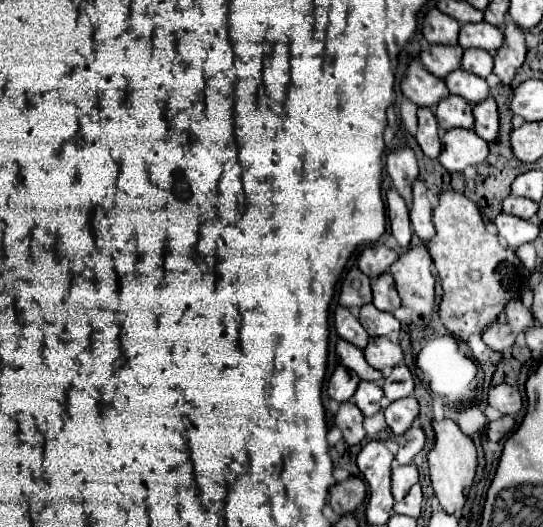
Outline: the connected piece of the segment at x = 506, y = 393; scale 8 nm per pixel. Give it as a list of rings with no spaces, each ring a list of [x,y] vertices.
[[[497,385],[489,391],[489,405],[495,407],[497,411],[501,411],[503,415],[515,415],[521,411],[523,407],[523,399],[519,395],[519,391],[511,385]]]

